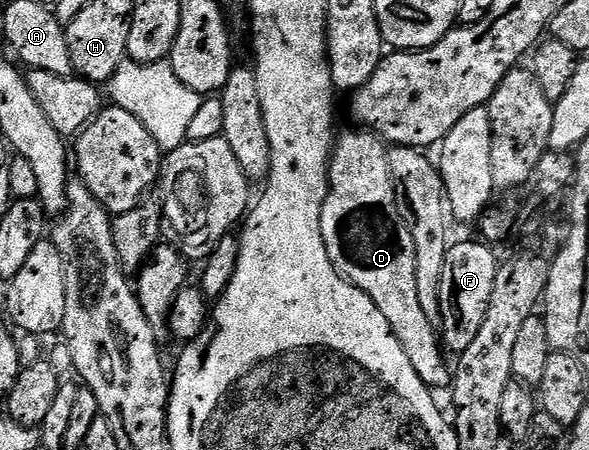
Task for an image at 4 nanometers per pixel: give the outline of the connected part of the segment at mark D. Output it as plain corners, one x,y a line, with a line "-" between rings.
354,131
358,132
346,132
343,136
341,133
335,139
330,154
330,189
324,198
324,210
320,214
328,258
332,258
341,276
346,277
361,292
368,294
372,302
376,302
376,310
380,310
380,314
388,318
392,334
396,334
400,346
404,346
408,362
416,366
416,374
420,374
422,381
432,390
449,389
452,384
452,368
449,363
446,365
447,353
444,351
439,329
428,322
428,314
424,314
424,309
420,306
419,291
416,290
416,246
412,246
412,234
408,234
408,226
396,202
396,190
392,174
388,170
387,145
382,137
372,131

